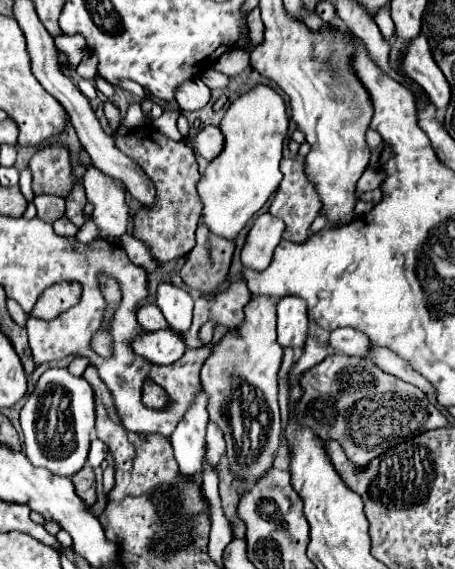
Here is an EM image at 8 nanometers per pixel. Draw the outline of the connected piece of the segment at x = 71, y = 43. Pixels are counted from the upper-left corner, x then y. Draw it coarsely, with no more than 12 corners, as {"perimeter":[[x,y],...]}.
{"perimeter":[[82,35],[54,37],[75,70],[88,47]]}

